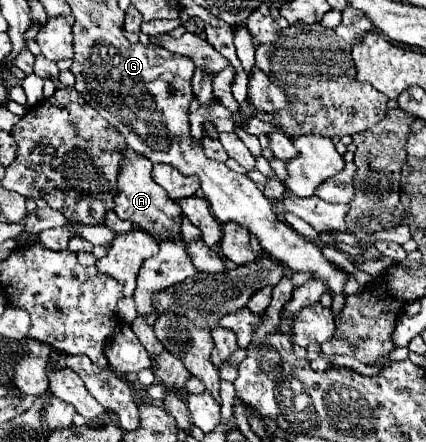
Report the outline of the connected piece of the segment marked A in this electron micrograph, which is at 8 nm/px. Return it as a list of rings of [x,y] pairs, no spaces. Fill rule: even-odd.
[[[127,147],[127,155],[123,161],[123,169],[119,173],[119,195],[115,195],[115,213],[121,219],[131,221],[135,227],[147,231],[151,237],[161,241],[181,241],[181,207],[167,199],[167,193],[151,179],[151,167],[153,163],[147,157],[141,157],[139,153],[131,151]]]

